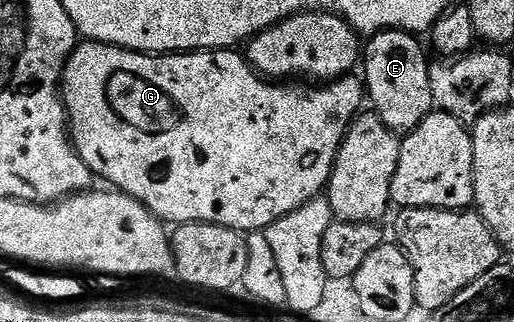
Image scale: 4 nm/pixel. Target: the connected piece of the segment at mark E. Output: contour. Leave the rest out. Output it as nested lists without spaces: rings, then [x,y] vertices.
[[[380,30],[372,35],[363,46],[363,86],[367,91],[367,102],[373,105],[372,113],[381,119],[381,123],[398,136],[410,134],[421,121],[432,114],[435,107],[431,96],[429,79],[430,59],[425,59],[425,50],[421,47],[422,39],[406,30]]]

